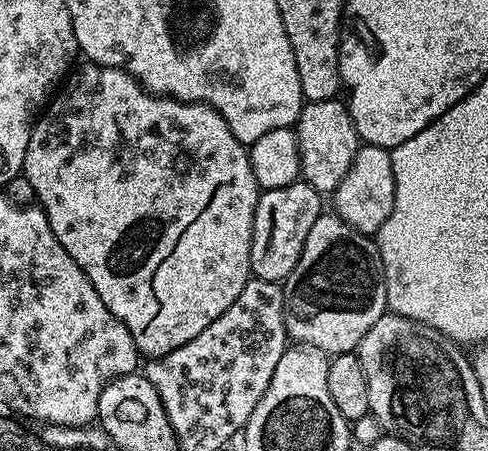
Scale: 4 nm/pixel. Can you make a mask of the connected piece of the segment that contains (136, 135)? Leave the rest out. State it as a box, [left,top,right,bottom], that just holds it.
[21,61,260,357]

